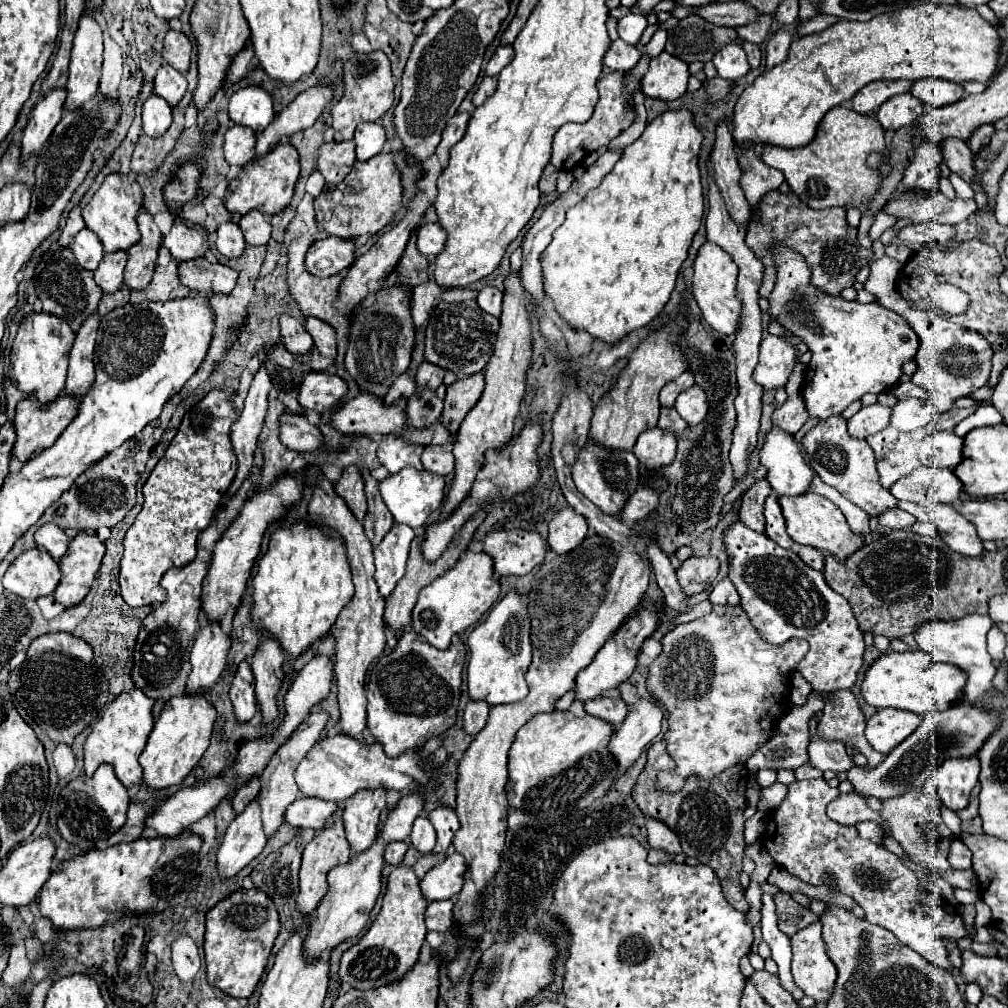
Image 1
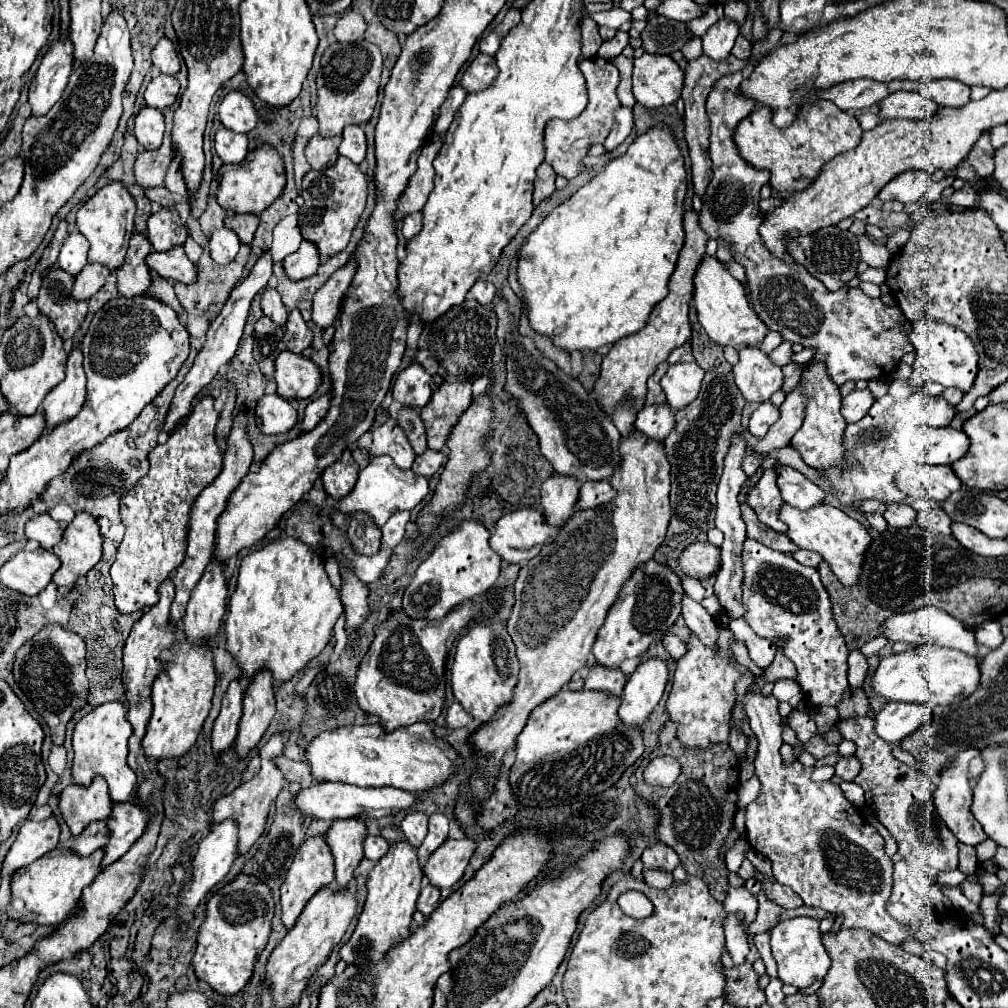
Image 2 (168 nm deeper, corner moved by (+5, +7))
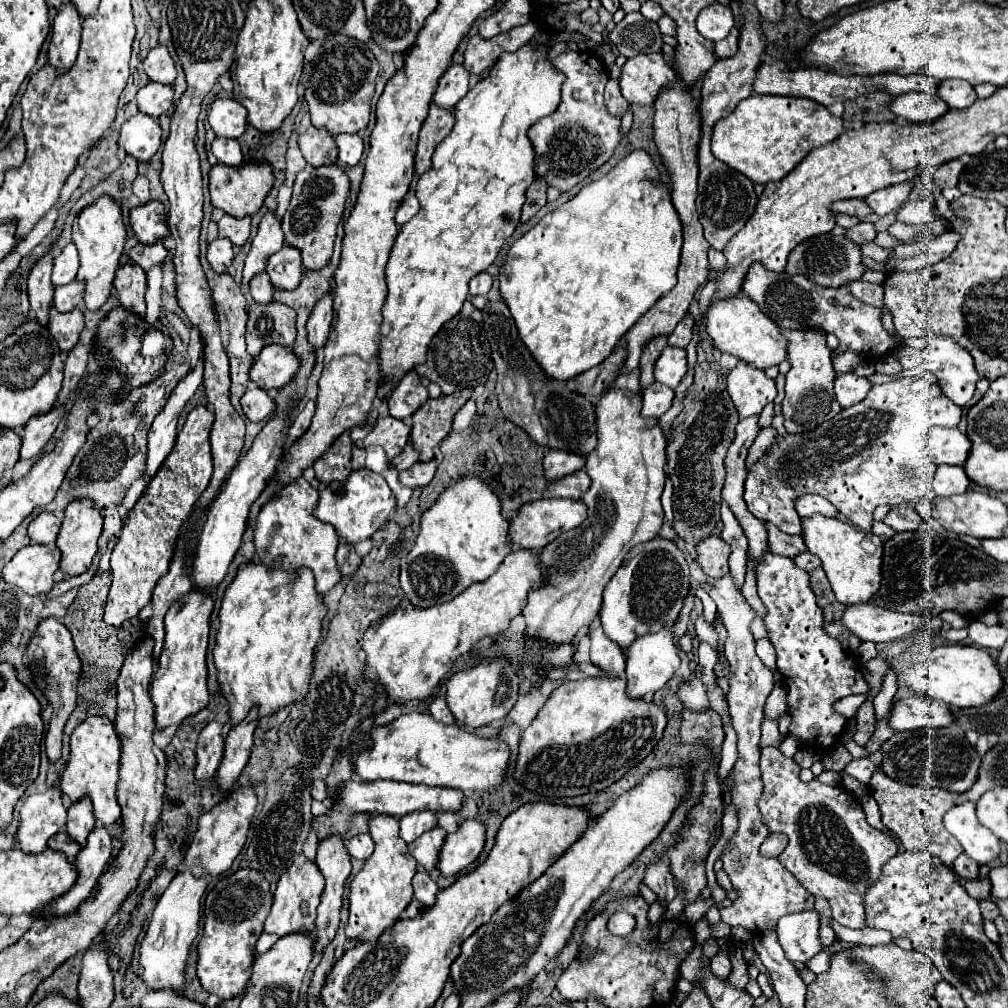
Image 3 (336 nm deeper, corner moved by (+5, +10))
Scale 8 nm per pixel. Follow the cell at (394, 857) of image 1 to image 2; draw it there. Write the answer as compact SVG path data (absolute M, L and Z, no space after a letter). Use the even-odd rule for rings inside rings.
M367 836L365 842L363 842L363 852L365 852L365 858L369 860L381 860L385 850L389 848L389 842L383 838L383 836Z

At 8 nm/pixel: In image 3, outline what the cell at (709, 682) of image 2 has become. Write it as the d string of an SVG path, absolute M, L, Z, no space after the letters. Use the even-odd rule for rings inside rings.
M697 665L697 669L693 671L693 675L683 681L677 689L677 699L683 703L685 709L689 711L705 711L711 709L709 705L709 695L707 695L707 685L701 681L701 671L703 667Z

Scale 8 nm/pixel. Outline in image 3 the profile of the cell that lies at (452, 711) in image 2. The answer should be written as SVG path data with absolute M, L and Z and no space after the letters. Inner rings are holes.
M435 697L431 703L429 703L429 713L441 721L441 723L457 723L457 719L453 719L453 713L449 711L447 703L445 703L445 697Z

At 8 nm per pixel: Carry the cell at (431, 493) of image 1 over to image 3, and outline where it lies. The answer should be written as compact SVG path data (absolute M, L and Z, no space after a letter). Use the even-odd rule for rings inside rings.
M367 467L353 471L345 483L333 481L329 485L321 485L319 495L321 499L315 509L315 517L331 523L339 537L347 543L357 543L371 537L381 525L385 525L385 521L389 521L389 515L397 505L397 499L385 479Z

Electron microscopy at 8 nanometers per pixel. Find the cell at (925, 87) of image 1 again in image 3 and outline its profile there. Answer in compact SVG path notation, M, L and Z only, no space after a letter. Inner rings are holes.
M945 79L941 81L941 87L937 93L949 105L949 109L963 109L977 101L977 93L967 81Z

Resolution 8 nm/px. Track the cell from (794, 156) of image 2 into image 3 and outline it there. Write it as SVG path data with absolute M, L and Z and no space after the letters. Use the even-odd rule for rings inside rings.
M751 95L743 99L727 119L717 121L713 127L711 151L753 183L765 185L785 179L813 149L833 143L843 131L843 119L831 115L827 107L811 99Z

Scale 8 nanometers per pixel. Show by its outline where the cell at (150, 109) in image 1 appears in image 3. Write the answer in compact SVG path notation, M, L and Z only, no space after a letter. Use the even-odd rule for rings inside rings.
M137 113L121 127L119 145L133 157L147 161L151 159L161 145L161 127L159 121L151 115Z

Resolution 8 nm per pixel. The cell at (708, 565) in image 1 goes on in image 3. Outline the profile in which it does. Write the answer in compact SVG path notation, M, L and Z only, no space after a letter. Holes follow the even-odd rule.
M709 535L697 543L697 563L707 577L723 577L729 571L727 557L731 553L729 545L715 535Z

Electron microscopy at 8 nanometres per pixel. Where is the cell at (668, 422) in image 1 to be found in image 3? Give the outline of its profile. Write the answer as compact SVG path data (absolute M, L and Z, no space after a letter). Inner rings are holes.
M657 337L653 339L641 357L641 385L649 387L655 379L653 379L653 363L657 361L657 355L661 355L661 351L667 347L667 337Z

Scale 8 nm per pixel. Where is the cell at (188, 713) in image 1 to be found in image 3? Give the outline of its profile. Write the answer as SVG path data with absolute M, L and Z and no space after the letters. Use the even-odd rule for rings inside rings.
M191 591L185 599L177 601L169 615L165 615L165 645L157 659L157 667L151 681L151 699L155 705L155 725L165 729L169 725L181 725L187 717L199 713L207 701L207 639L209 617L213 601L197 591Z

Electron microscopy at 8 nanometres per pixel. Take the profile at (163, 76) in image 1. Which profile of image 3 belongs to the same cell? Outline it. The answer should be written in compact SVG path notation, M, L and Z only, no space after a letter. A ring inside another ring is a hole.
M147 83L137 93L137 105L141 113L147 113L151 117L163 115L173 105L173 85L165 87L165 83Z

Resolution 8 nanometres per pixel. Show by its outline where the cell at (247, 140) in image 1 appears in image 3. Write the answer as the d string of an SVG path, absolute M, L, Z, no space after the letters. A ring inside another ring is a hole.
M215 137L213 145L211 145L211 151L213 155L225 163L225 165L231 165L231 167L239 167L243 163L243 155L241 155L241 145L237 139L221 139L221 137Z

